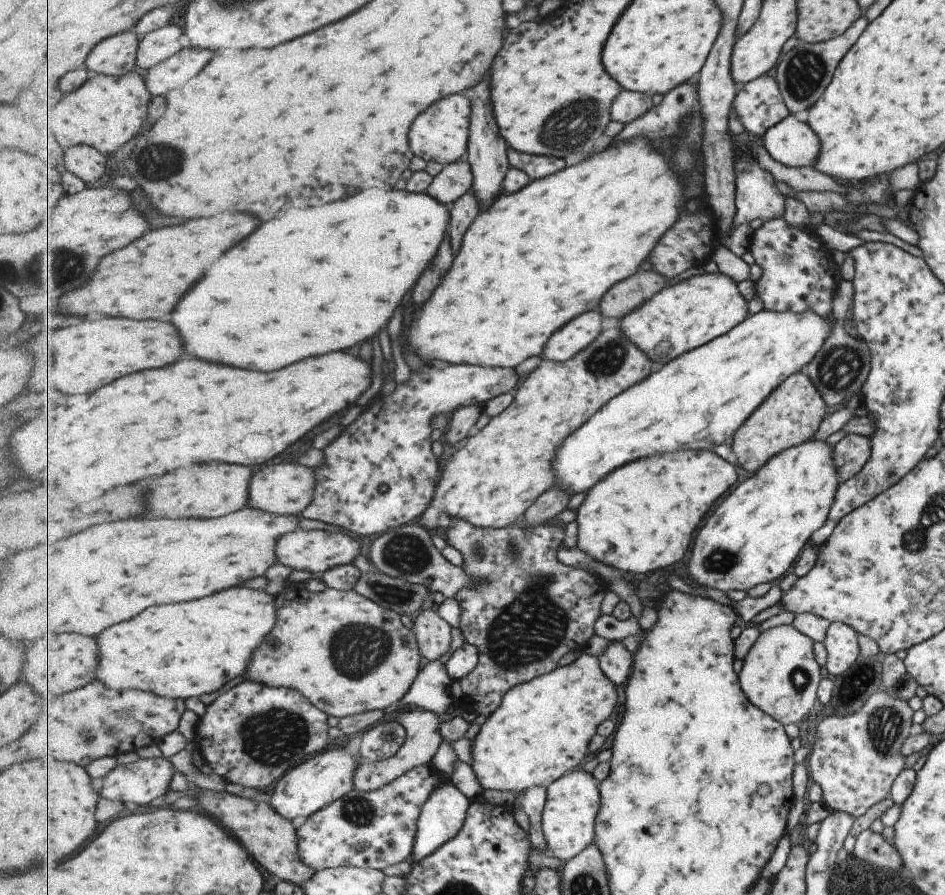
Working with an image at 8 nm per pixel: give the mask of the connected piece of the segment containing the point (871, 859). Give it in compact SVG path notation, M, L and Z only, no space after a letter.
M869 829L855 837L854 850L851 853L857 860L876 866L877 870L898 872L902 867L900 855L893 845L889 845L879 833Z

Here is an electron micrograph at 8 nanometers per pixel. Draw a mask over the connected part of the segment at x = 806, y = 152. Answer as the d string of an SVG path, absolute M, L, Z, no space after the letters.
M790 115L772 126L764 134L762 143L777 162L797 168L813 166L821 148L815 132Z

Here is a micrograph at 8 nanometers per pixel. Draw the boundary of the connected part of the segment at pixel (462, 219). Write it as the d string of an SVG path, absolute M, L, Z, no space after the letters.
M473 189L467 192L467 194L464 194L461 200L454 202L451 207L452 222L449 236L452 238L452 247L457 252L457 250L461 250L467 230L471 228L471 224L477 220L482 210L479 198L475 196Z

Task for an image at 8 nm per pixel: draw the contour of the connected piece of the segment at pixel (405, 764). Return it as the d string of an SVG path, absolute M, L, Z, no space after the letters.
M416 708L405 710L405 714L399 716L397 721L408 731L408 738L400 752L385 761L362 761L356 771L354 778L354 789L369 793L380 790L396 781L397 778L409 773L412 769L417 769L423 765L431 765L436 758L437 752L444 745L444 736L440 734L440 723L437 714L432 711L425 711Z

